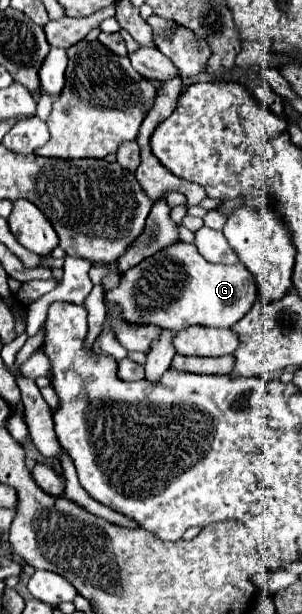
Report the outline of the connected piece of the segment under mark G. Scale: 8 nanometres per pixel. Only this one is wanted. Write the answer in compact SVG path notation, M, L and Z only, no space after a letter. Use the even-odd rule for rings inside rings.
M175 243L137 267L121 275L119 287L105 291L105 307L119 307L119 315L127 323L135 325L157 325L161 329L171 329L173 333L187 329L191 325L203 327L231 327L253 307L257 299L257 285L243 263L221 265L207 263L195 245ZM165 301L163 307L153 307L151 303Z

